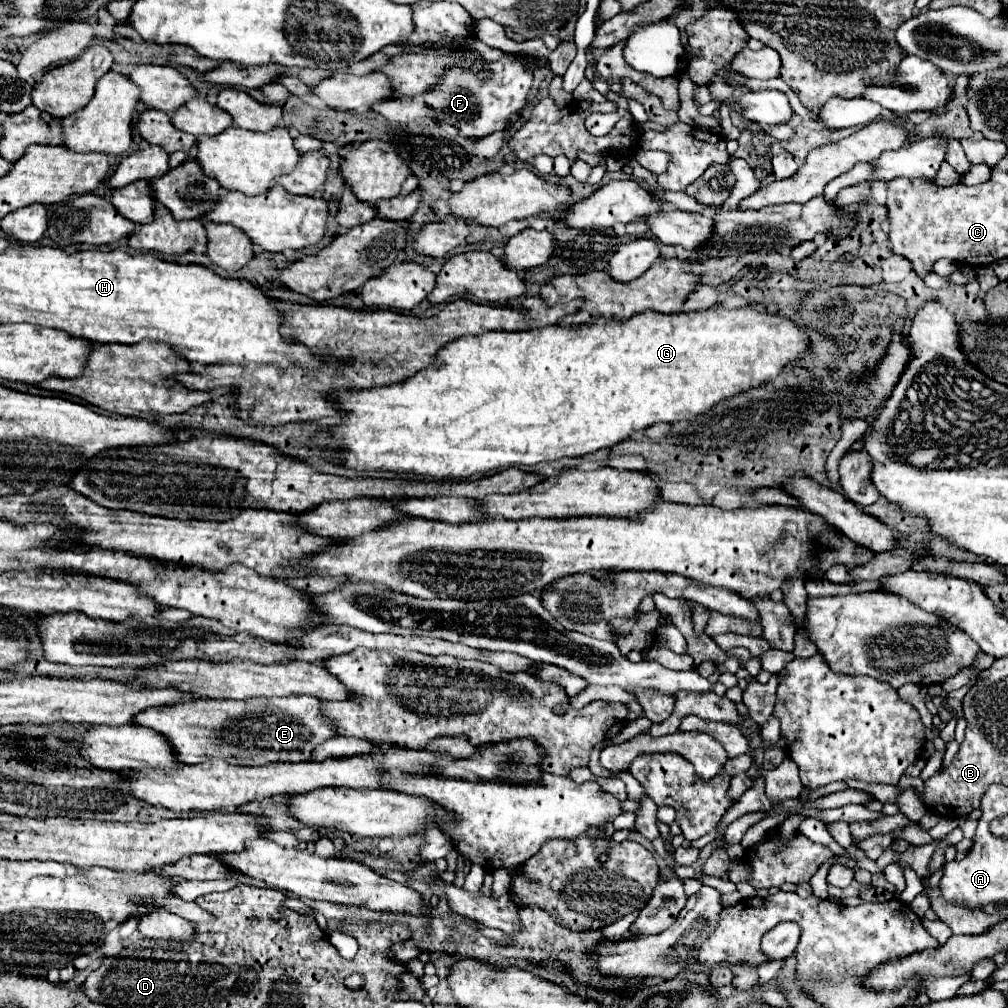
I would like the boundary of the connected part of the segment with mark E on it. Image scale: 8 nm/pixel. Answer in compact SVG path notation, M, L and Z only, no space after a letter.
M286 696L286 698L246 698L246 700L188 700L170 706L152 706L134 716L136 726L146 726L162 734L176 760L182 764L198 764L204 758L222 758L226 762L242 766L262 766L270 762L304 762L310 758L310 750L336 734L334 726L320 714L320 700L310 696Z

